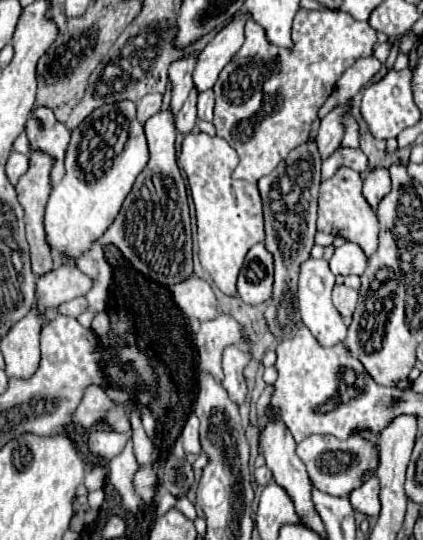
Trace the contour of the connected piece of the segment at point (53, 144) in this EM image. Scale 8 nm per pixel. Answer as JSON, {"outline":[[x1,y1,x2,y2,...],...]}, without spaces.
{"outline":[[34,107,26,123,26,133,32,149,42,149,48,155,54,155,56,163,50,179,52,179,52,185,60,183,66,175,64,151,70,141,70,129,64,123,56,121,54,111,50,107]]}

